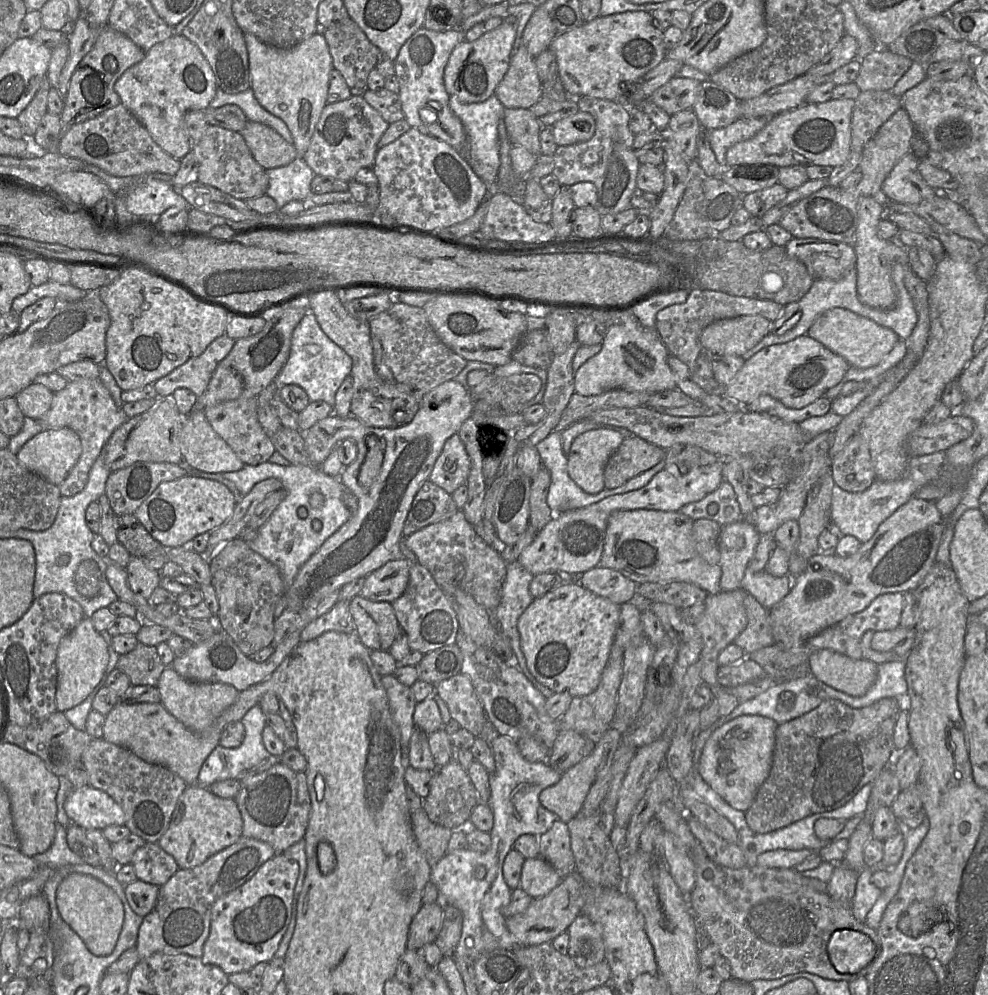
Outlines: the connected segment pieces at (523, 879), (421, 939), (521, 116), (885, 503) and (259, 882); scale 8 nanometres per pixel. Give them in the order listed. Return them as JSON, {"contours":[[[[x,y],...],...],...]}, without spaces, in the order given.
{"contours":[[[[538,856],[525,859],[520,877],[519,888],[533,899],[547,895],[562,878],[554,867],[544,858]]],[[[437,902],[422,905],[410,924],[406,948],[418,951],[434,942],[440,932],[443,915],[444,908]]],[[[505,108],[504,124],[512,145],[521,145],[537,157],[542,155],[539,141],[542,125],[531,109]]],[[[944,451],[934,452],[923,456],[910,457],[905,474],[893,481],[879,481],[863,492],[847,492],[839,486],[834,486],[831,495],[830,522],[833,529],[840,535],[850,535],[862,544],[868,542],[879,525],[890,517],[898,508],[923,486],[935,485],[940,489],[950,490],[958,485],[954,468],[948,463]]],[[[276,853],[244,884],[220,897],[212,907],[210,932],[203,946],[201,961],[219,966],[227,975],[246,972],[260,962],[274,958],[279,943],[289,925],[293,893],[299,874],[296,860]]]]}

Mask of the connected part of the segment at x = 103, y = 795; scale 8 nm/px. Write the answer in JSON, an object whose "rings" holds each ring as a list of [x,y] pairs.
{"rings":[[[91,785],[73,788],[64,803],[71,823],[85,829],[103,830],[110,825],[125,825],[123,809],[106,792]]]}

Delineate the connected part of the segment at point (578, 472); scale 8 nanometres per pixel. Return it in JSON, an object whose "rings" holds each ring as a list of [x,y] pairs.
{"rings":[[[604,428],[580,434],[573,440],[567,454],[570,478],[588,494],[605,489],[605,466],[623,440],[621,434]]]}

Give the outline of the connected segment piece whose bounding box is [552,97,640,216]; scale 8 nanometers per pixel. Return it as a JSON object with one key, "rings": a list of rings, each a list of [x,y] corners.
{"rings":[[[579,97],[579,111],[588,112],[595,120],[595,133],[586,142],[558,146],[553,154],[552,174],[561,186],[570,187],[580,182],[591,182],[597,189],[595,209],[603,216],[616,214],[630,207],[631,197],[637,192],[639,168],[637,151],[633,149],[634,135],[629,130],[629,106],[611,100]]]}

